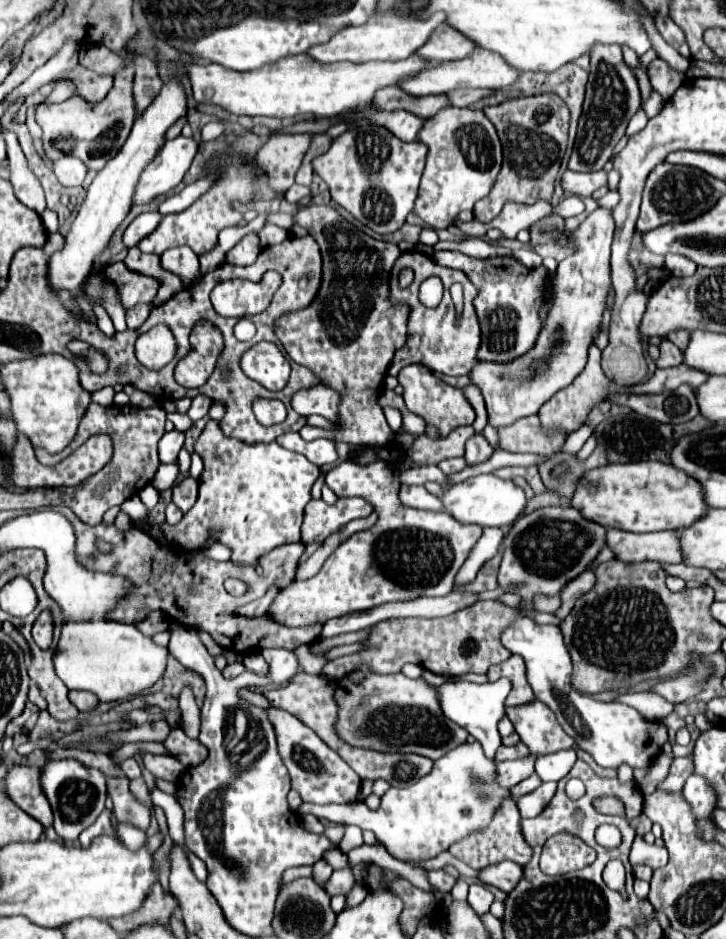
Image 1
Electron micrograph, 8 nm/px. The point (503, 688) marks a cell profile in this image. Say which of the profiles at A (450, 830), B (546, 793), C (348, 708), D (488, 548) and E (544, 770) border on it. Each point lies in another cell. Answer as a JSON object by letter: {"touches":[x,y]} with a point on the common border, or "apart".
{"A":{"touches":[483,751]},"B":"apart","C":{"touches":[449,718]},"D":"apart","E":"apart"}

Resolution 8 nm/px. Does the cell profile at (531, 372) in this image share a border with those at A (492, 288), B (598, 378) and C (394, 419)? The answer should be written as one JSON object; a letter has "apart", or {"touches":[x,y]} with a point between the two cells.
{"A":{"touches":[516,357]},"B":{"touches":[571,382]},"C":"apart"}

